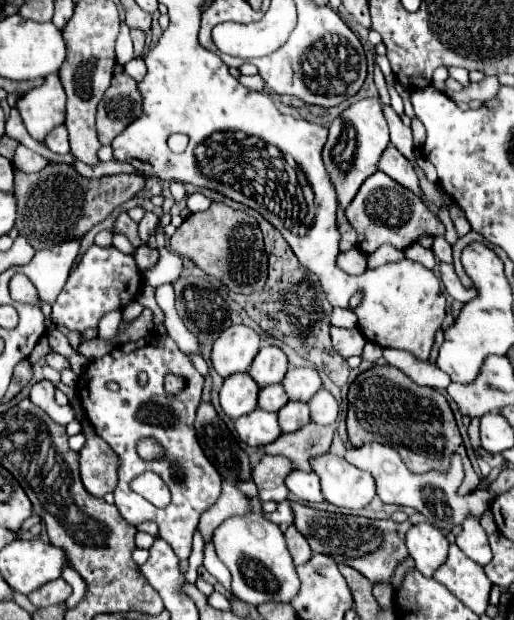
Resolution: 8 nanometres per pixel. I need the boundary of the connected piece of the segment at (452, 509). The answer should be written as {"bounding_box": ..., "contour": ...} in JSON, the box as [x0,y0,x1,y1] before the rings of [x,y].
{"bounding_box":[345,442,492,532],"contour":[[[367,442],[361,448],[349,448],[345,454],[345,460],[349,464],[357,466],[359,470],[367,470],[375,478],[377,496],[385,504],[417,508],[433,526],[447,530],[447,532],[455,524],[461,524],[467,514],[473,514],[479,518],[487,508],[490,508],[492,502],[491,494],[487,490],[478,490],[469,496],[457,496],[457,488],[463,482],[463,466],[461,466],[461,458],[455,454],[453,454],[449,472],[443,472],[443,474],[439,470],[429,470],[425,474],[413,474],[411,470],[407,470],[405,462],[399,458],[399,454],[395,450],[391,450],[391,446],[383,446],[379,442]]]}

